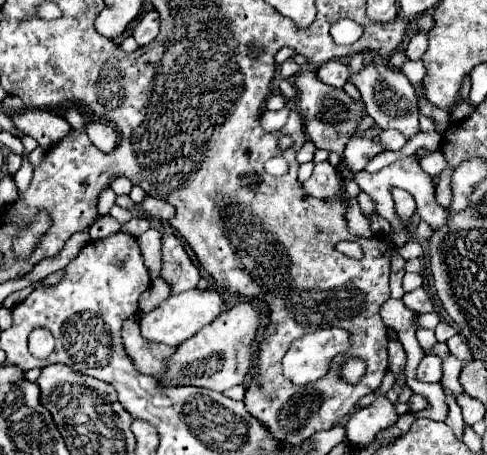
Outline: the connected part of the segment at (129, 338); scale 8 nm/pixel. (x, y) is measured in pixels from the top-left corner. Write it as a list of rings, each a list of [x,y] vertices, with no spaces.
[[[135,316],[123,324],[123,344],[137,372],[149,374],[149,376],[159,376],[161,372],[165,372],[165,358],[171,356],[175,350],[165,344],[147,342],[139,334],[139,322]]]

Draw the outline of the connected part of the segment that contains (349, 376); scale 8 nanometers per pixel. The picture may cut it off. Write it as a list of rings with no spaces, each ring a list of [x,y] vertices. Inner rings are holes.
[[[349,358],[341,364],[339,378],[347,384],[357,384],[363,378],[366,363],[361,358]]]

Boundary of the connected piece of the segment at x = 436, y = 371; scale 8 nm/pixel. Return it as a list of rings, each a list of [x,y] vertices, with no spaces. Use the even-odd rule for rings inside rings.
[[[425,354],[417,368],[417,378],[427,382],[441,382],[441,358],[433,354]]]

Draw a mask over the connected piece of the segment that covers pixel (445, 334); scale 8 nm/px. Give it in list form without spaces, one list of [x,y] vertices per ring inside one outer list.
[[[441,322],[441,324],[437,324],[437,328],[435,328],[435,336],[437,336],[437,340],[439,342],[447,342],[451,336],[455,336],[457,334],[457,330],[451,326],[451,324],[445,324],[445,322]]]

